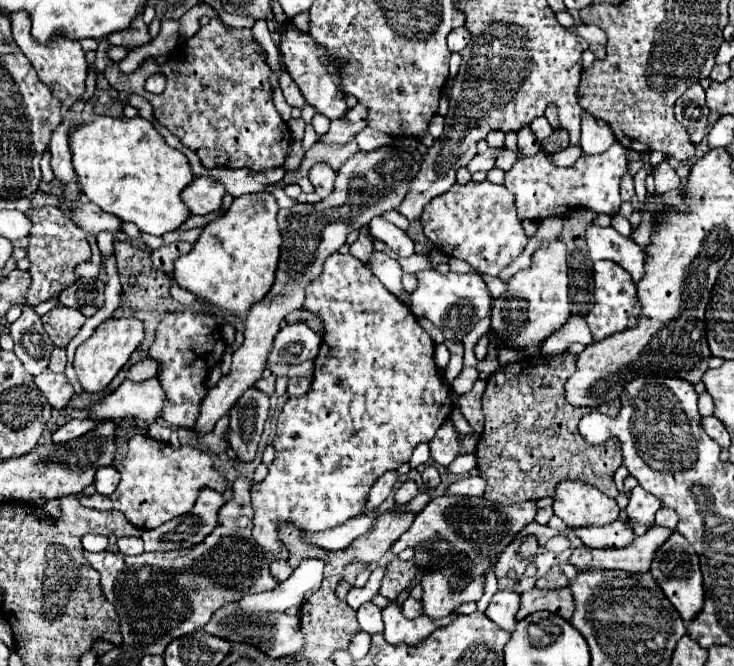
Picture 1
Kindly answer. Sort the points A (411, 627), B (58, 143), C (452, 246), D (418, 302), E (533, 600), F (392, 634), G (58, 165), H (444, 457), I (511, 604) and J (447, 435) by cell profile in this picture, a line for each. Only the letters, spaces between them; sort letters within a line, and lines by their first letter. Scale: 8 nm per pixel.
A F
B G
C
D
E
H J
I

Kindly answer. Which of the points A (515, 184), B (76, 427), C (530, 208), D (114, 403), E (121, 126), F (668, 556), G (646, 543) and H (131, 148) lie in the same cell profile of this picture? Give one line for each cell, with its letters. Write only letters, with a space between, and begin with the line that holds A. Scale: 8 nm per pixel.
A C
B
D
E H
F
G

